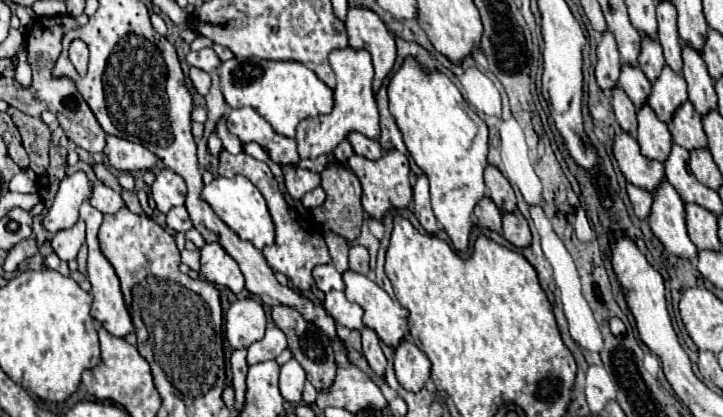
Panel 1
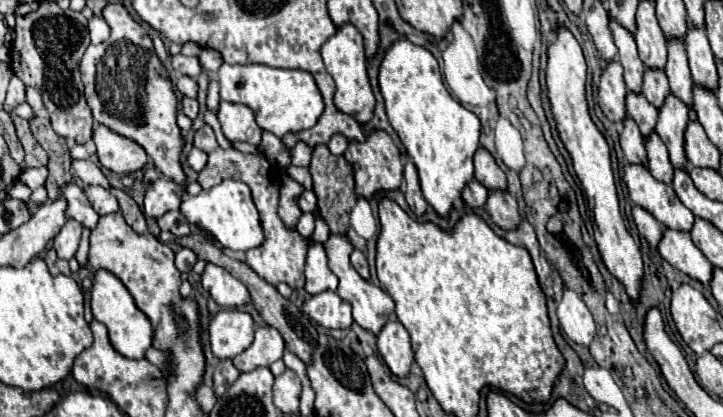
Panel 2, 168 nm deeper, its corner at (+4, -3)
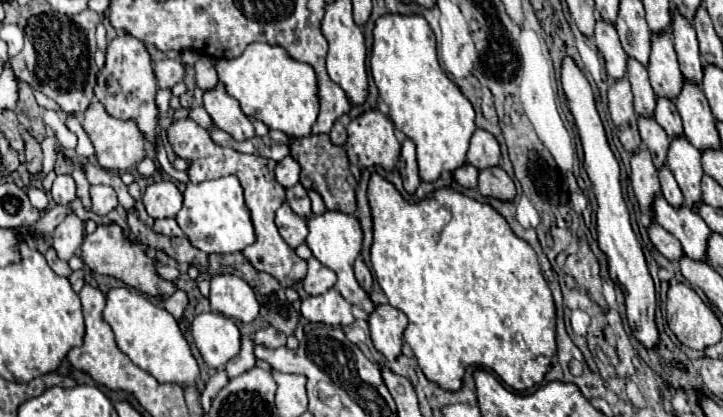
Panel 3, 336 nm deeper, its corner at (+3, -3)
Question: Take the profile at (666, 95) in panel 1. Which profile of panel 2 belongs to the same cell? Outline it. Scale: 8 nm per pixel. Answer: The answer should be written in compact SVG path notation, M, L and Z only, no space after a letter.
M669 94L665 104L659 108L659 120L655 128L669 150L669 160L673 168L683 168L685 172L689 170L689 160L683 152L683 132L687 128L687 120L687 106L679 98Z

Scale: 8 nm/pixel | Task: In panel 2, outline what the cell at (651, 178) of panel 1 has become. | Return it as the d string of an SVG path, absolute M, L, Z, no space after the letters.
M627 164L625 184L631 200L651 212L665 228L675 228L679 232L689 232L693 228L693 212L681 204L669 184L655 180L645 166Z

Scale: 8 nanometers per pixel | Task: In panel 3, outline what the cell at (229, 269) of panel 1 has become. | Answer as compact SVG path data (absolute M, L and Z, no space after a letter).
M234 274L212 276L210 304L214 312L240 322L252 322L258 316L258 300L252 288Z

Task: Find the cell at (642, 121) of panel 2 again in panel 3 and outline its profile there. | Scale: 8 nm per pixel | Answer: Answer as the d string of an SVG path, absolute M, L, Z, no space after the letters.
M638 116L638 128L640 128L640 138L644 146L650 150L654 166L660 168L666 164L664 156L668 152L668 134L664 128L652 118L652 116Z

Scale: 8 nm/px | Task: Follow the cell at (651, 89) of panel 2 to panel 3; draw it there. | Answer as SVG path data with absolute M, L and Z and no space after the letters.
M658 96L656 98L656 110L654 110L654 118L656 122L668 132L668 136L680 136L682 134L682 120L680 114L674 106L674 102L666 96Z

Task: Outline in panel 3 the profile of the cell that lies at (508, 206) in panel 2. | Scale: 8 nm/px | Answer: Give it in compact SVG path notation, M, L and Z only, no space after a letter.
M500 166L486 168L486 170L480 172L478 190L480 190L482 196L498 198L498 200L504 200L504 202L512 202L514 196L516 196L516 188L514 188L512 178Z

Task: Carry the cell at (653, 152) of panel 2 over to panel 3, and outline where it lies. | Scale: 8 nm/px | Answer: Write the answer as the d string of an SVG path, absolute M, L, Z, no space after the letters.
M662 166L658 170L658 178L660 178L660 186L662 186L662 196L672 204L672 206L682 206L684 198L680 192L680 186L676 184L676 178L672 176L668 166Z

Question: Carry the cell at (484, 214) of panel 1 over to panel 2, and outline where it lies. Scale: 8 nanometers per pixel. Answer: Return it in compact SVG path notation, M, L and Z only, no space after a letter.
M475 178L471 182L465 184L463 188L463 200L471 206L471 208L483 208L485 202L487 202L487 196L489 196L489 190L483 188L483 184L479 184Z

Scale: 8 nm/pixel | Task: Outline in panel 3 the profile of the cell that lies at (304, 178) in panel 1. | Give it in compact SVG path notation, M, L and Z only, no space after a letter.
M284 202L278 208L278 212L276 212L276 226L280 230L280 236L292 248L296 248L298 244L302 244L306 240L306 236L308 236L308 226L306 224L308 222L302 216L298 216L296 212L292 212L292 208L290 208L288 202Z

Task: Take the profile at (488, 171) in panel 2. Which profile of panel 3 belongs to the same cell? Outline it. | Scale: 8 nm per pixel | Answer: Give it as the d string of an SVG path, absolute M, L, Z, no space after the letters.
M476 130L474 132L474 136L470 140L468 162L472 166L476 166L478 170L500 164L500 146L490 132L486 132L486 130Z

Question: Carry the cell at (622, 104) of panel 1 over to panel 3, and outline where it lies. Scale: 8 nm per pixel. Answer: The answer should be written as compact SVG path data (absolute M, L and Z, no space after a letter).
M640 148L632 154L632 160L630 160L630 166L632 166L632 174L630 174L630 182L632 182L632 188L634 188L634 194L640 202L640 208L642 212L646 212L648 216L652 216L652 196L656 192L660 192L660 184L658 184L658 172L652 164L652 158L650 158L650 152Z

